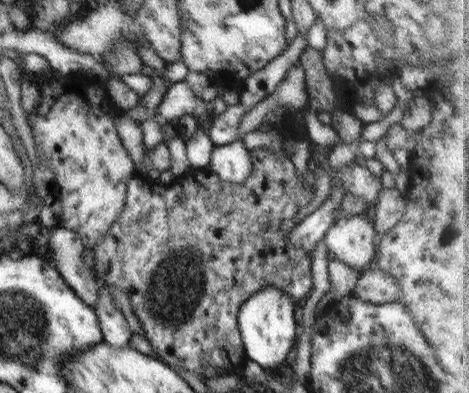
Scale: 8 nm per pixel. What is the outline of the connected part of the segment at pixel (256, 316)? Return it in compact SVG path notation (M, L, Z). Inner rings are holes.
M270 285L260 289L242 303L238 311L238 329L247 359L265 369L280 367L291 350L296 347L296 303L284 290Z

